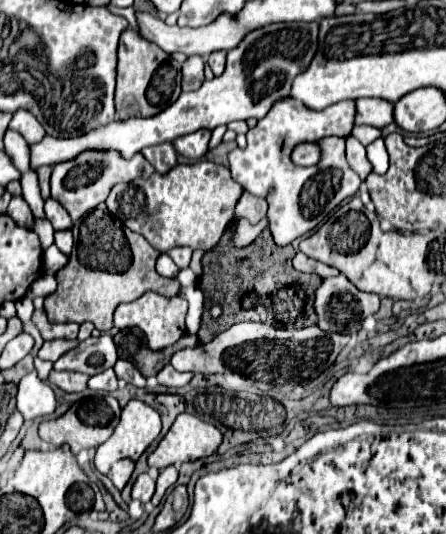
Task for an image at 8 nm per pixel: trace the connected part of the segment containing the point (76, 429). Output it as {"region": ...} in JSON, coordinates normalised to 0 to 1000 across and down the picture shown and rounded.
{"region":[[[224,738],[193,742],[193,745],[175,749],[170,757],[161,757],[143,779],[135,779],[126,787],[99,787],[90,794],[90,820],[112,828],[117,835],[152,831],[161,850],[175,850],[188,839],[215,839],[233,824],[242,824],[265,794],[265,783],[269,783],[269,760],[265,760],[260,745],[224,742]]]}

